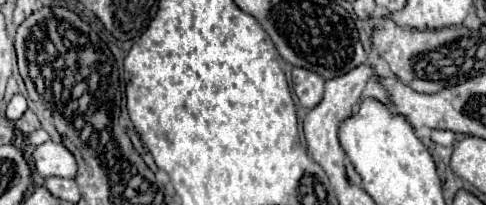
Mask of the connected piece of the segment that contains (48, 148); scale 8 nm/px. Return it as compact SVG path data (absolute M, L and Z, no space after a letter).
M46 141L34 151L34 167L42 177L64 177L74 179L78 173L78 165L74 155L64 147L64 143Z

